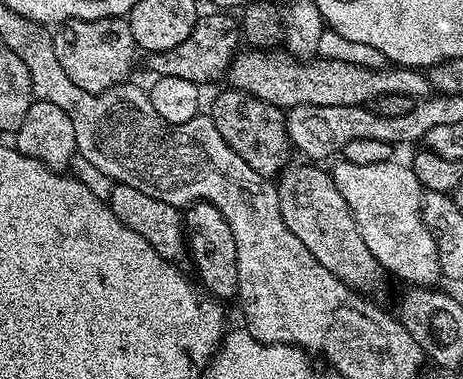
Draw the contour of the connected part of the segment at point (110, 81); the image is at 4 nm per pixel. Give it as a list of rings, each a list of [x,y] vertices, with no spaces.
[[[125,17],[63,22],[53,31],[52,37],[56,60],[60,60],[64,76],[68,76],[76,88],[84,88],[89,94],[100,94],[131,77],[136,47],[132,28]]]

